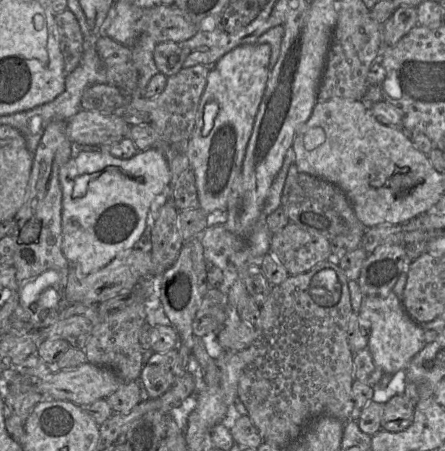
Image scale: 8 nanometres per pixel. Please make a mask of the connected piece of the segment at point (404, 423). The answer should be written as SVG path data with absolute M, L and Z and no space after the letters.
M404 394L393 396L385 403L381 428L389 432L404 431L413 422L415 406Z

